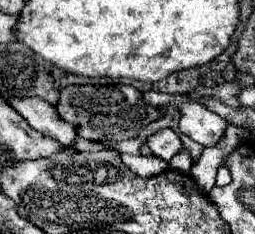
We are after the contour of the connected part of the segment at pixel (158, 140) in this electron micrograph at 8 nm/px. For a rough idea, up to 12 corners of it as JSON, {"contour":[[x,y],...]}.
{"contour":[[165,128],[147,138],[155,156],[171,160],[183,148],[173,130]]}

